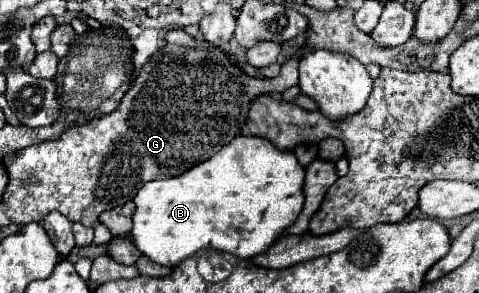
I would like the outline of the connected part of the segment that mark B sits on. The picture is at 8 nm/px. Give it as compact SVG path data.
M237 135L221 153L215 153L209 161L195 165L183 175L145 183L133 199L137 209L129 235L143 255L167 267L175 267L201 249L217 249L239 259L249 259L257 253L265 253L265 249L297 221L297 213L301 213L301 181L305 181L305 169L293 151L281 151L263 137Z

